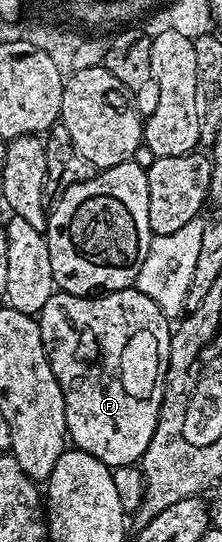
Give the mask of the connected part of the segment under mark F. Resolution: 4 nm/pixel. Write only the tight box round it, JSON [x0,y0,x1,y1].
[38,287,174,467]

